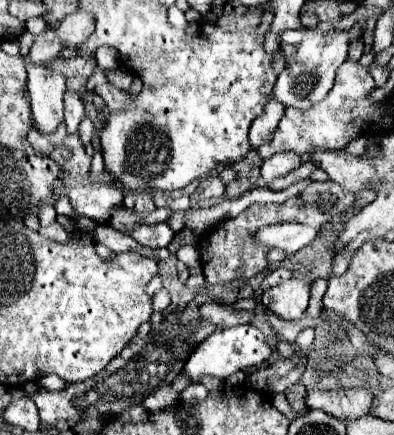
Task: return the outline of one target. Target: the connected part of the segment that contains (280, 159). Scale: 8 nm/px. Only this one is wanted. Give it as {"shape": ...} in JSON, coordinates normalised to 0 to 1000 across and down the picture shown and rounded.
{"shape":[[[706,349],[690,363],[680,363],[680,368],[665,372],[660,400],[685,423],[695,409],[726,405],[731,395],[751,391],[761,377],[766,377],[766,368],[761,368],[756,354],[746,354],[746,349]]]}

